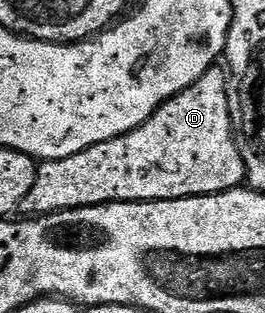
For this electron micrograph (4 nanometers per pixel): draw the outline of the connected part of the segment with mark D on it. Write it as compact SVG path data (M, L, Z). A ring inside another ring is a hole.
M215 65L195 85L183 89L175 97L171 97L165 103L162 103L159 110L150 117L143 125L139 125L131 133L121 135L113 139L110 143L100 143L83 153L75 153L66 159L47 159L37 168L35 185L31 185L31 193L23 197L19 211L22 216L36 217L39 215L50 215L56 211L66 211L72 207L94 207L100 203L154 203L156 199L190 199L200 195L218 195L224 191L236 191L246 182L245 166L243 157L237 154L235 140L233 137L233 122L229 120L229 80L224 70L220 71L220 66Z

